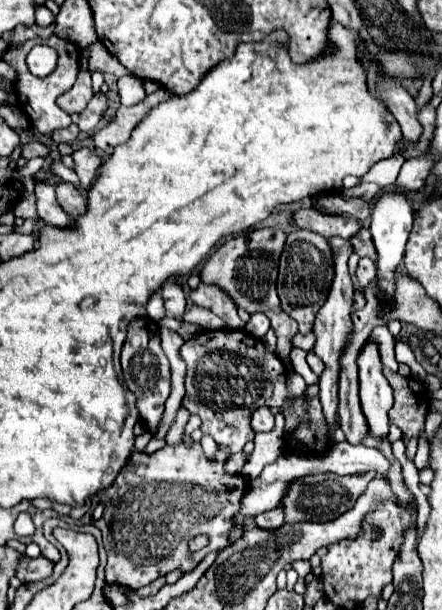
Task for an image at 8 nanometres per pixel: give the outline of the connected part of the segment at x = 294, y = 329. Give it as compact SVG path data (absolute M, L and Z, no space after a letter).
M254 229L250 233L242 233L238 237L228 239L222 247L218 247L202 267L202 281L214 283L222 287L238 307L248 313L264 313L272 321L272 329L276 331L276 355L286 361L292 349L292 337L298 333L298 323L290 319L280 307L280 299L276 295L276 275L278 275L278 259L282 255L286 243L286 233L280 229Z

